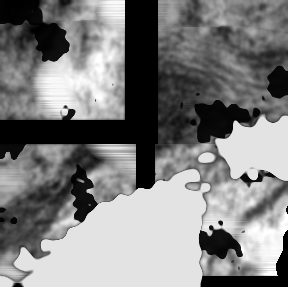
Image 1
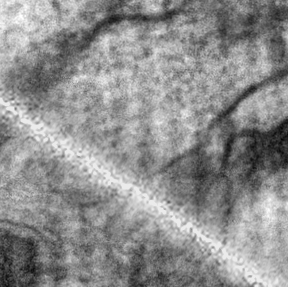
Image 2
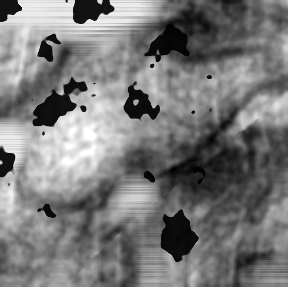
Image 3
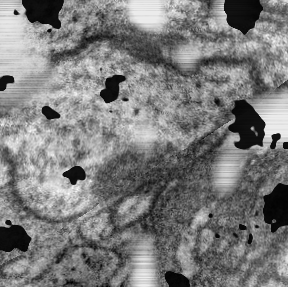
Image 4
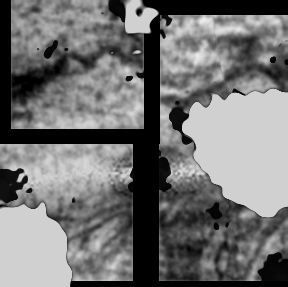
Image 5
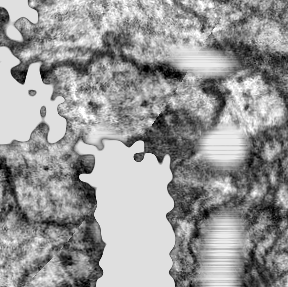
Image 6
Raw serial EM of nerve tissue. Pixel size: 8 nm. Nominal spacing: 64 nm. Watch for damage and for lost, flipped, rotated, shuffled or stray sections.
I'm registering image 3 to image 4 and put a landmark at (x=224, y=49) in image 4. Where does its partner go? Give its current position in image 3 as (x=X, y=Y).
(x=235, y=44)

